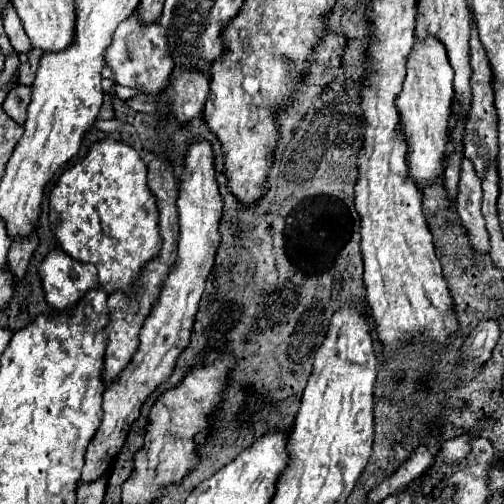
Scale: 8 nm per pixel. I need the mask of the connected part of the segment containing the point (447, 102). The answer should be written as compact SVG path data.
M436 37L414 39L414 47L408 55L406 77L402 83L402 91L396 97L396 107L400 111L402 129L408 143L408 167L412 177L416 179L418 189L424 189L434 177L442 175L442 155L446 147L448 135L448 115L452 109L454 97L454 71L448 63L446 47Z

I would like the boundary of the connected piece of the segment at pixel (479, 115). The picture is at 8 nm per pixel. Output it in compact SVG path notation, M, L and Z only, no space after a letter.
M472 27L470 35L470 67L472 67L472 103L468 111L468 119L464 125L464 155L468 155L478 171L480 177L484 177L484 165L488 165L498 155L498 125L496 125L496 111L494 111L494 89L492 89L492 67L486 57L486 49L478 39L478 29Z

